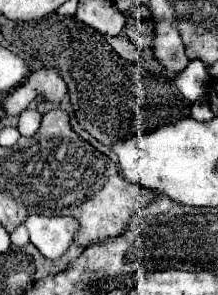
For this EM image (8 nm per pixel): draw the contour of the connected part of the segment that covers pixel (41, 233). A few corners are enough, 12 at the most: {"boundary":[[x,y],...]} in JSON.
{"boundary":[[29,216],[31,244],[61,258],[79,232],[73,216]]}

